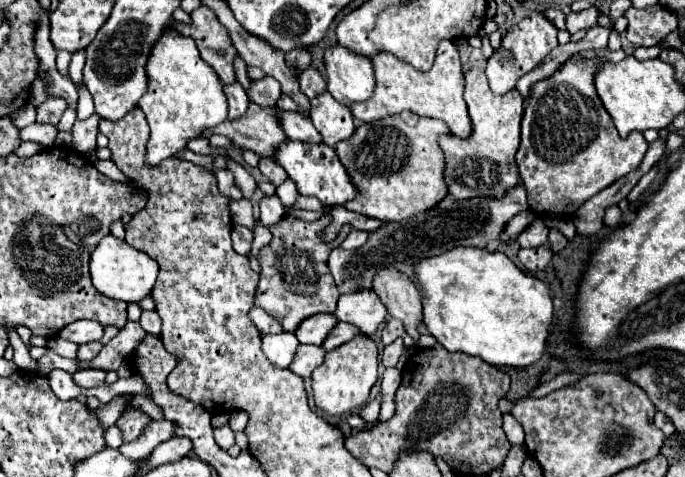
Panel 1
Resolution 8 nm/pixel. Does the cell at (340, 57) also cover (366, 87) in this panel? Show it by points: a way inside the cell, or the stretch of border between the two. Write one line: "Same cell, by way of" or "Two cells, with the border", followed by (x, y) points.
Same cell, by way of (350, 71)

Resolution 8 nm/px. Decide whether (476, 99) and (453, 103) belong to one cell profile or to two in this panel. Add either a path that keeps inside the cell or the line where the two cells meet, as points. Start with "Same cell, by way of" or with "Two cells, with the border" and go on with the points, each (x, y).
Two cells, with the border (451, 135), (460, 138), (467, 138), (472, 133), (471, 118), (468, 116), (468, 107), (463, 97), (463, 71)

